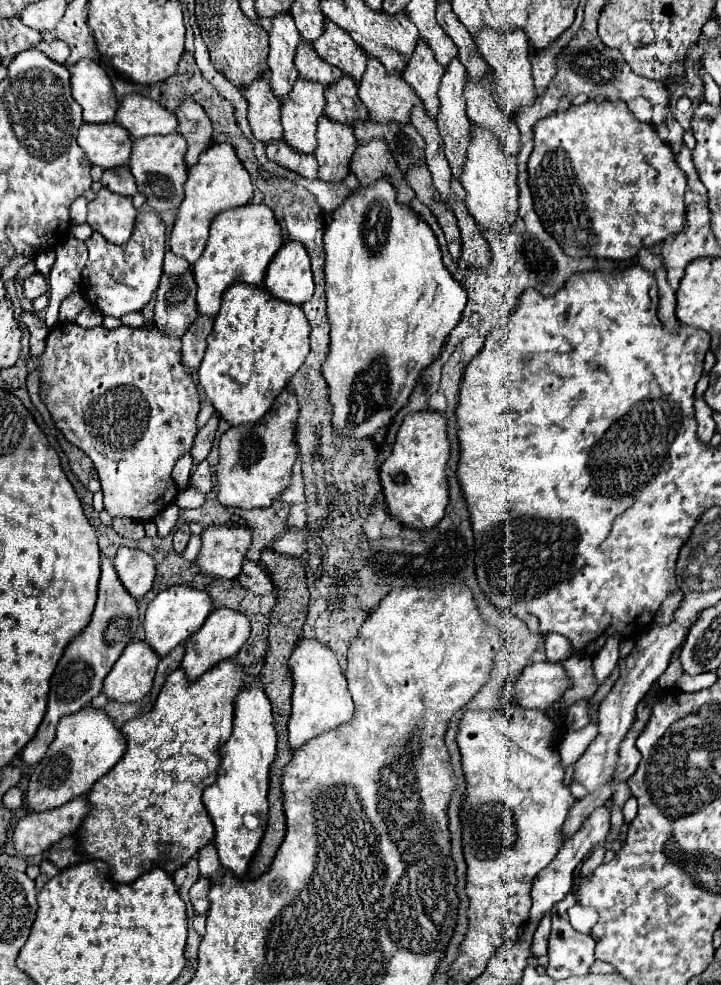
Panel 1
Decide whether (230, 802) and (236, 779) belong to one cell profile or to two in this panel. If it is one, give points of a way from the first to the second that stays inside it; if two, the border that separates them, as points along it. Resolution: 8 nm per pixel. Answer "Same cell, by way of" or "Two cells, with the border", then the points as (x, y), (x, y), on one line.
Same cell, by way of (232, 790)

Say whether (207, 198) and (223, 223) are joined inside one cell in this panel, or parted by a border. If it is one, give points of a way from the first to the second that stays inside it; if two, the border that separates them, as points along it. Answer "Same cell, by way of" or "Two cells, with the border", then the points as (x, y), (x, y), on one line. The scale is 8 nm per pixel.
Two cells, with the border (191, 265), (194, 265), (200, 259), (200, 256), (202, 256), (206, 249), (210, 235), (210, 226), (214, 218), (220, 212), (251, 203)

